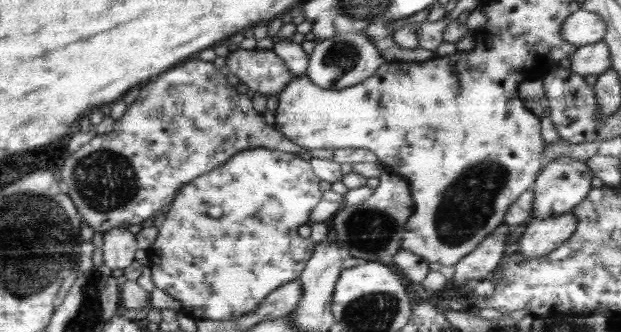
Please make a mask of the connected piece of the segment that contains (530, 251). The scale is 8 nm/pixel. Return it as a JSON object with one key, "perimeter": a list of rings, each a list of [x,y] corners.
{"perimeter":[[[572,211],[544,219],[532,218],[518,239],[515,253],[524,260],[550,254],[572,237],[578,225],[579,219]]]}

